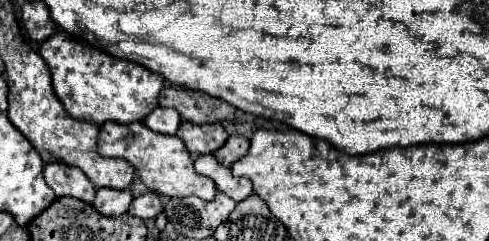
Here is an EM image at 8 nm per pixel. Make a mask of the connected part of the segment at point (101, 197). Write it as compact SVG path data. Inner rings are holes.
M99 188L97 196L93 200L93 206L103 216L119 216L127 212L127 206L131 204L133 196L129 190L113 190L113 188Z

